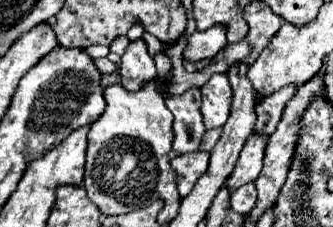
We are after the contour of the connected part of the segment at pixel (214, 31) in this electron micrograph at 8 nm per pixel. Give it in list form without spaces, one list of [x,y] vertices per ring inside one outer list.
[[[213,26],[205,32],[193,32],[183,50],[183,60],[199,62],[205,58],[213,58],[219,50],[223,50],[225,44],[227,42],[225,42],[223,26]]]

